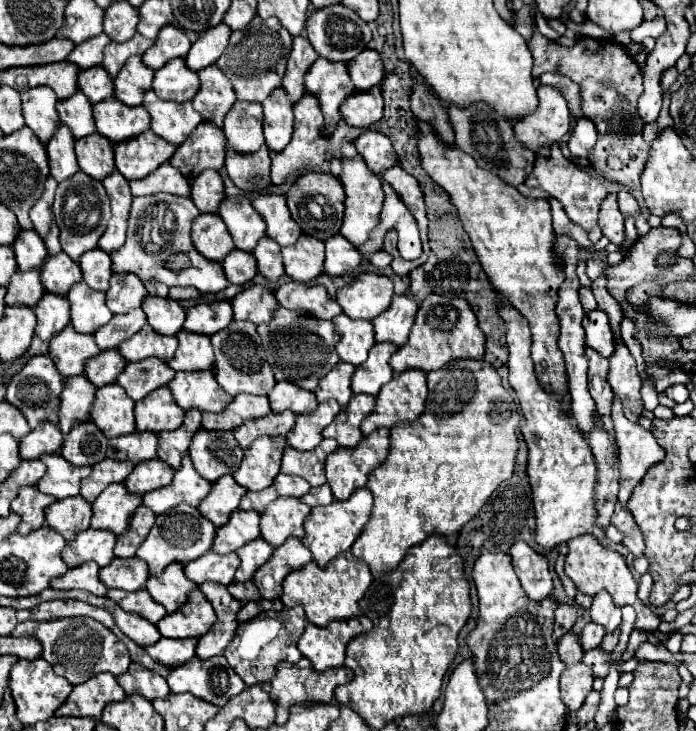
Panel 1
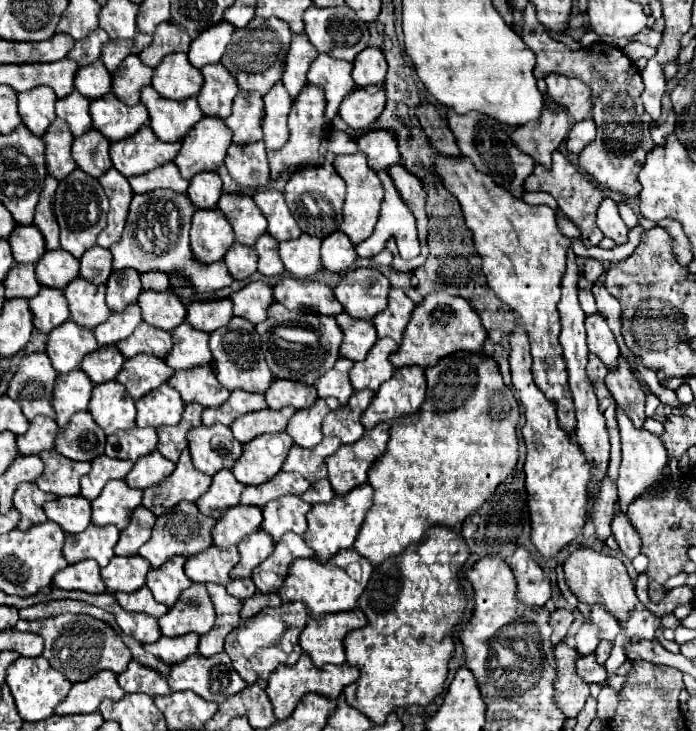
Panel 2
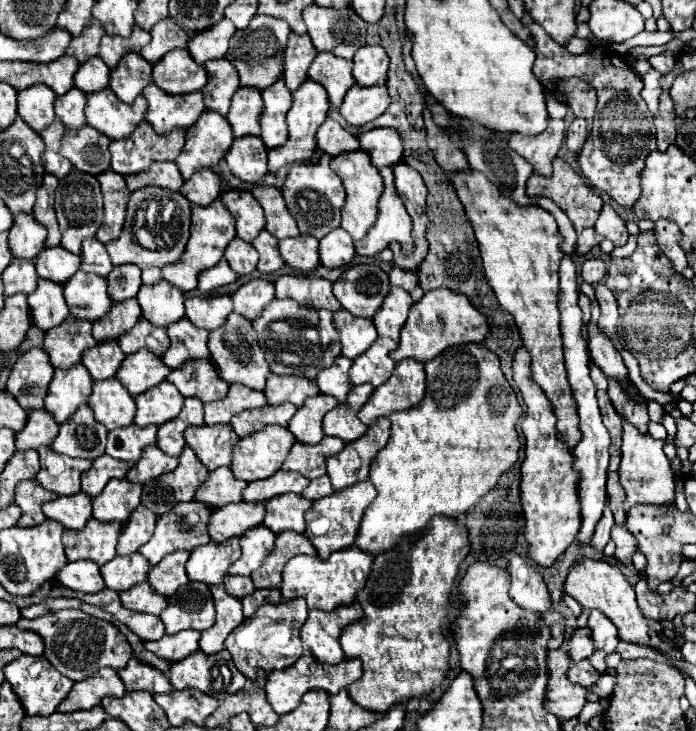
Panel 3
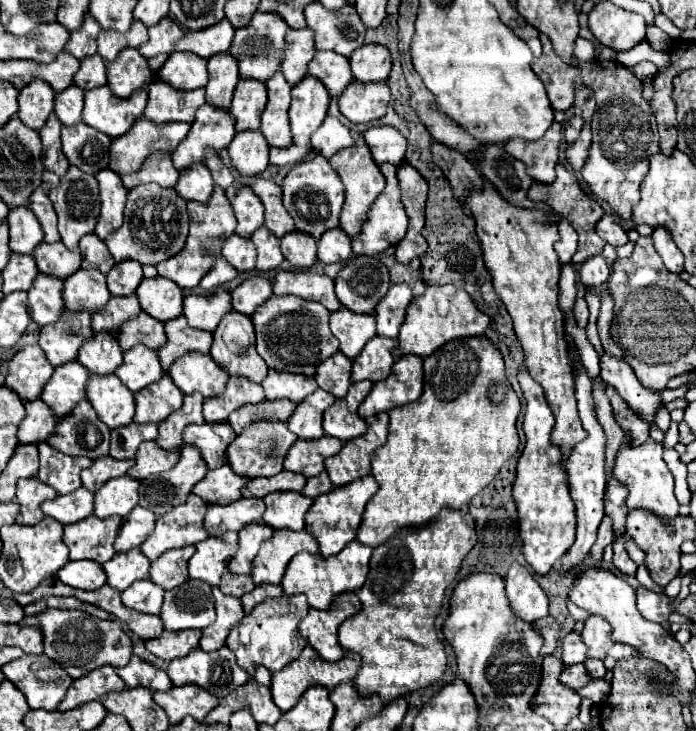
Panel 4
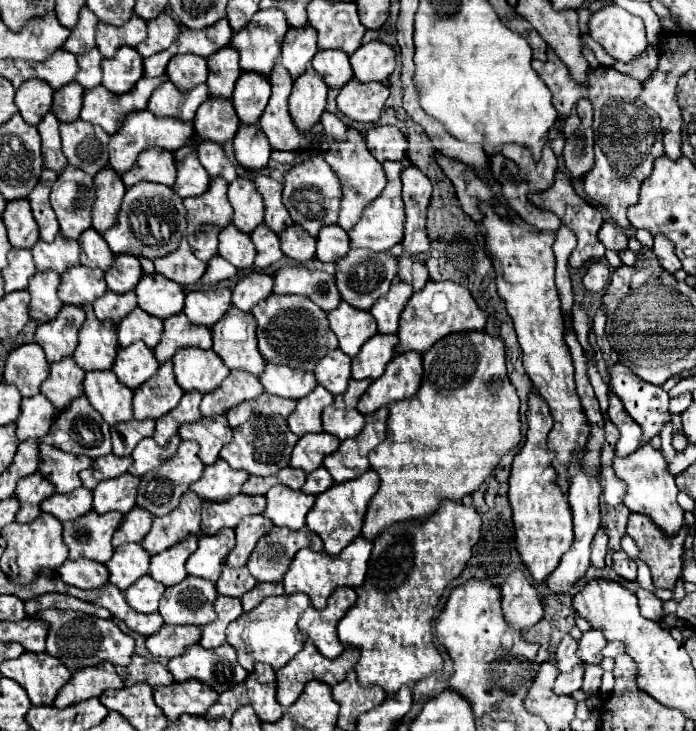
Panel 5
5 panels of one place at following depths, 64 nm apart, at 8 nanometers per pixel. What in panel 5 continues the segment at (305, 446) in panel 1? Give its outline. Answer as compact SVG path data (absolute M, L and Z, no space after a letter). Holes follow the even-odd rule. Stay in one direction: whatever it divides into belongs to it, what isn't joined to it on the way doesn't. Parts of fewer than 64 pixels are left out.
M326 388L312 390L304 400L298 400L294 412L288 416L288 426L296 436L304 436L310 432L322 432L322 410L334 402L334 396Z

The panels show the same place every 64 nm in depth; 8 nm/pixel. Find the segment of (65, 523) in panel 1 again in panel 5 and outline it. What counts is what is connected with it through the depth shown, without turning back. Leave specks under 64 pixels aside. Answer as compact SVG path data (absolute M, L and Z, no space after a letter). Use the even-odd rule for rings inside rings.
M80 486L74 492L66 492L66 494L58 494L58 496L54 494L48 500L42 500L40 508L42 508L42 512L56 516L60 522L76 520L82 514L92 510L92 492L84 486Z

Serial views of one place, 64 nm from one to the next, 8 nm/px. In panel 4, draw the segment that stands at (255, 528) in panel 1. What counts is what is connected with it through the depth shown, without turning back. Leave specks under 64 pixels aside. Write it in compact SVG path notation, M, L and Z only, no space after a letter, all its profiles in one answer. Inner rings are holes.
M240 498L228 506L208 506L204 528L210 536L220 536L224 532L240 532L252 520L260 520L264 514L264 500Z

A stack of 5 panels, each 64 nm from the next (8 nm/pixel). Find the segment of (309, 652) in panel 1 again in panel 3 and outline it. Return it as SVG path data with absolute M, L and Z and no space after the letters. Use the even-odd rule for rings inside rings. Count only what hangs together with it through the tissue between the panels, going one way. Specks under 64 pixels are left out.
M354 600L348 608L336 608L336 612L310 610L308 620L300 628L302 642L312 650L312 654L326 664L338 664L344 660L340 648L342 628L360 620L364 616L360 604Z

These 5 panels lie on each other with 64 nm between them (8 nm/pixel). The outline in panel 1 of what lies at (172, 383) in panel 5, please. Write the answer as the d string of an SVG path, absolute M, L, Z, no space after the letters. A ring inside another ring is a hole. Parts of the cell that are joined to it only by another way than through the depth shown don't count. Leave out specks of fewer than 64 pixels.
M168 386L156 388L156 392L150 392L144 400L136 402L136 430L154 432L160 434L164 430L176 430L180 428L184 420L184 410L172 400L172 392Z

